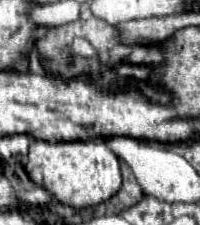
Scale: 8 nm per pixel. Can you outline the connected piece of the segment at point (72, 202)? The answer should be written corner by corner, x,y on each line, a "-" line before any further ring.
33,140
28,151
28,162
25,170
39,186
51,192
61,204
85,208
109,200
117,194
121,186
121,166
119,158
109,150
103,140
89,142
43,142

